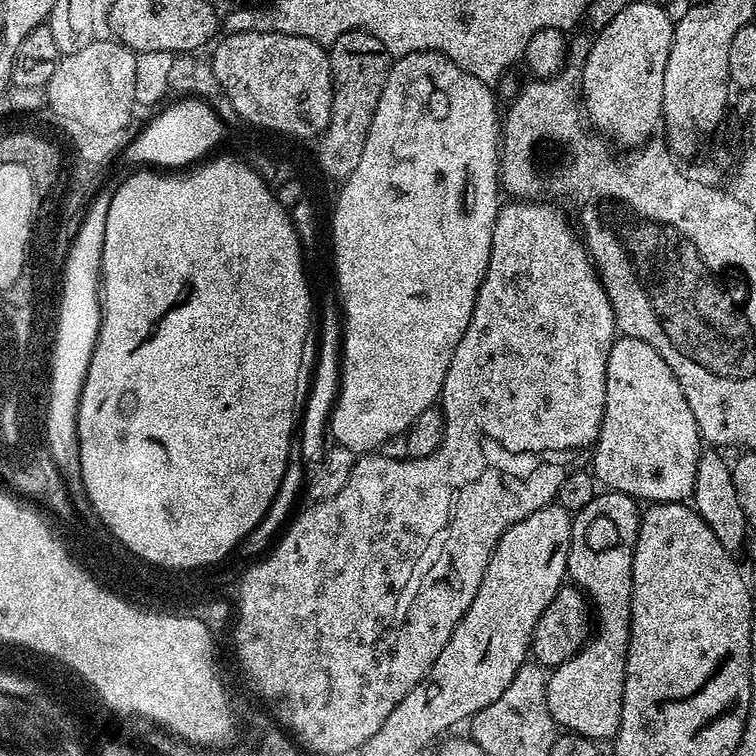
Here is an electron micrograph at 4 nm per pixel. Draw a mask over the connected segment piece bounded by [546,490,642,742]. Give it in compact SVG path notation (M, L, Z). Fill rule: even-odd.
M604 490L577 511L572 521L568 576L594 609L595 632L579 652L551 669L546 712L564 727L561 729L597 742L611 741L620 728L628 633L632 630L632 559L641 515L632 497Z

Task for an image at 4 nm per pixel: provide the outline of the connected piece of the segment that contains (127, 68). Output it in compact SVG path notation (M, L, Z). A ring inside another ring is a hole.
M97 38L78 54L61 56L47 86L51 112L74 114L81 123L98 132L115 132L128 118L129 105L136 99L137 53L115 38Z

